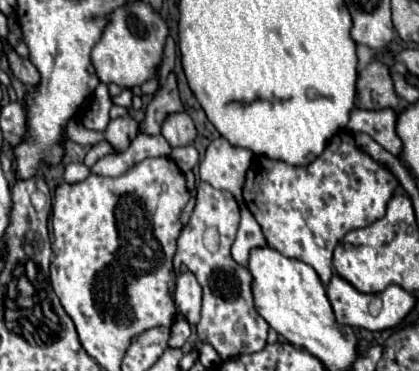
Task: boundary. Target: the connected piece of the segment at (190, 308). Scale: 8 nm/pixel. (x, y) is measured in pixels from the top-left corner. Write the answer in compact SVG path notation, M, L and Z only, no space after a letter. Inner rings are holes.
M192 271L182 273L176 279L176 305L180 313L190 321L190 325L196 325L200 319L200 307L202 307L202 291L196 275Z

